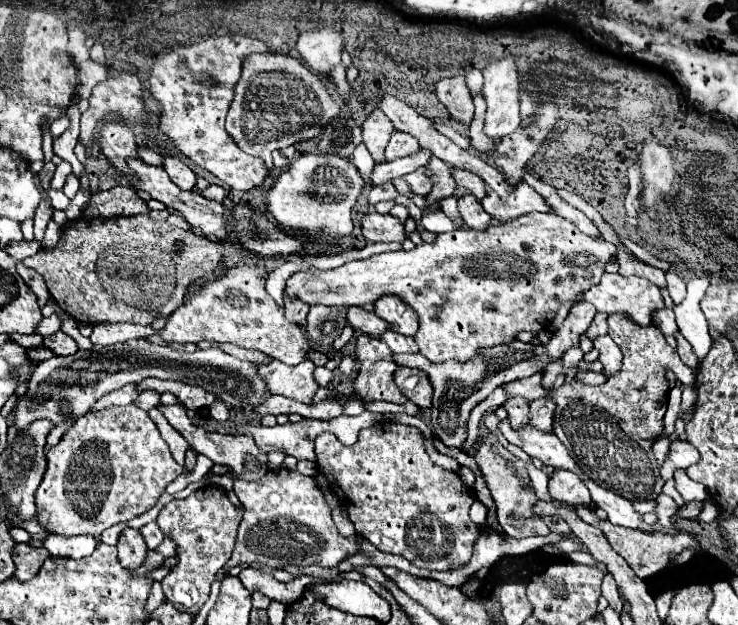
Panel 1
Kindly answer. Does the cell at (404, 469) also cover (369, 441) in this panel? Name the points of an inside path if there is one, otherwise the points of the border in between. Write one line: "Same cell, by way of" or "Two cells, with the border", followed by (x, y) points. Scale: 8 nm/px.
Same cell, by way of (400, 462)

